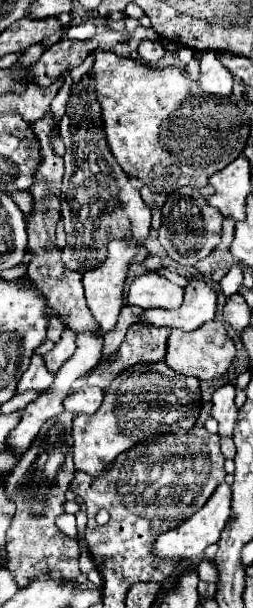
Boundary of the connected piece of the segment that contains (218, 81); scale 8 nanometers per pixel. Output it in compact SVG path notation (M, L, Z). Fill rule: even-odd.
M203 53L201 55L201 75L199 85L205 93L229 97L233 87L233 75L229 69L223 67L217 53Z

